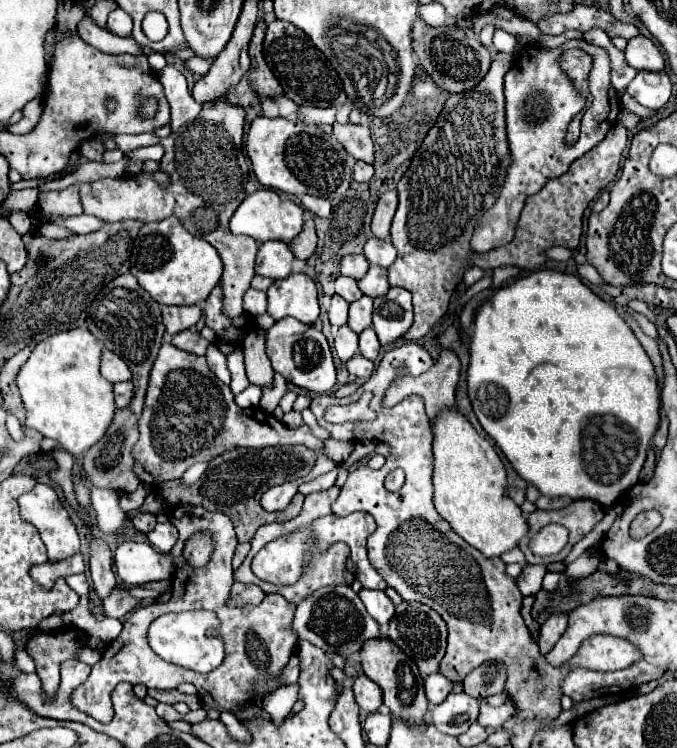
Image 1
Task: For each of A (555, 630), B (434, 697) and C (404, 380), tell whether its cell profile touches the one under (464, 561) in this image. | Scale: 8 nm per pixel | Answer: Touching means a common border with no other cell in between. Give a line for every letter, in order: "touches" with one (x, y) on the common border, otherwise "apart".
A: touches (539, 649)
B: touches (445, 676)
C: touches (411, 392)

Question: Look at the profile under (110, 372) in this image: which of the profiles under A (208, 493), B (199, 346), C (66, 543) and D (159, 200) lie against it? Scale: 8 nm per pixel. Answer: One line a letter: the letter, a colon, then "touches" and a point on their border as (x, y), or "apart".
A: apart
B: apart
C: apart
D: apart

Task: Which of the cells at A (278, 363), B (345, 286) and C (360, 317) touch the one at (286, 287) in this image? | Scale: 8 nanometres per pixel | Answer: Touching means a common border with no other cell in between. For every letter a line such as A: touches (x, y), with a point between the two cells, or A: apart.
A: touches (297, 319)
B: apart
C: apart

